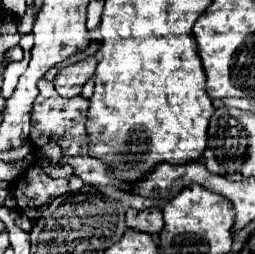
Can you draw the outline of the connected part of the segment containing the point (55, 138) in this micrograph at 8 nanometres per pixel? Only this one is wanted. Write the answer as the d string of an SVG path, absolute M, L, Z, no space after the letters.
M41 79L39 83L39 97L33 105L33 123L31 123L31 143L43 153L47 155L53 163L59 163L59 165L71 165L75 169L75 175L83 179L83 183L87 185L117 185L121 187L121 183L117 183L117 179L113 179L113 175L107 171L105 163L101 163L101 159L97 157L89 157L87 155L87 131L85 131L85 119L87 119L87 107L89 107L89 101L83 99L83 97L77 97L77 99L63 99L57 95L55 87L51 81L47 79Z

